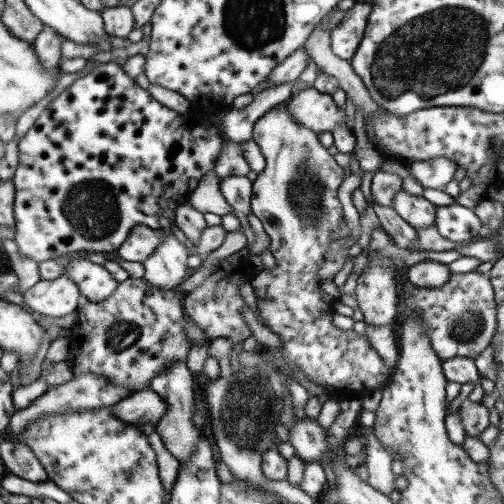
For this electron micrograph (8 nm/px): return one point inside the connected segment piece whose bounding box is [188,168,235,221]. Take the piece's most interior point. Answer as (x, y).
(206, 197)

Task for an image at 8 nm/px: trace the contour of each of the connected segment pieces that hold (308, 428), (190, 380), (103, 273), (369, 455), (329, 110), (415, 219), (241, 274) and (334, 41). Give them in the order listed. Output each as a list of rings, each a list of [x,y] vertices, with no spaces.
[[[296,417],[296,424],[289,430],[290,444],[306,463],[316,461],[322,464],[323,456],[329,450],[327,432],[315,419],[306,417],[304,421]]]
[[[175,360],[167,370],[159,372],[150,383],[150,389],[164,399],[167,411],[155,425],[164,446],[172,453],[178,462],[187,462],[196,450],[197,442],[201,439],[200,430],[192,422],[194,406],[194,374],[184,360]]]
[[[83,253],[68,254],[70,263],[66,265],[66,275],[79,288],[80,295],[90,302],[106,301],[112,297],[118,282],[103,266],[88,260]]]
[[[372,429],[364,431],[366,462],[365,466],[369,472],[368,485],[376,490],[389,495],[394,492],[394,481],[396,480],[392,471],[393,458],[382,446],[380,439],[372,432]]]
[[[303,88],[288,100],[291,115],[314,132],[332,132],[337,124],[345,124],[346,113],[331,95],[312,88]]]
[[[402,188],[396,193],[392,208],[415,229],[435,224],[436,206],[425,197],[410,195]]]
[[[232,258],[218,260],[217,265],[210,270],[208,278],[198,288],[187,292],[183,311],[186,317],[192,319],[206,333],[206,337],[229,338],[233,344],[240,344],[252,336],[250,328],[242,317],[242,308],[246,307],[244,306],[246,304],[240,295],[240,287],[250,282],[258,271],[251,260],[247,259],[242,262]]]
[[[357,1],[351,9],[339,14],[340,24],[332,24],[331,50],[342,60],[350,61],[356,53],[368,24],[371,5]]]

